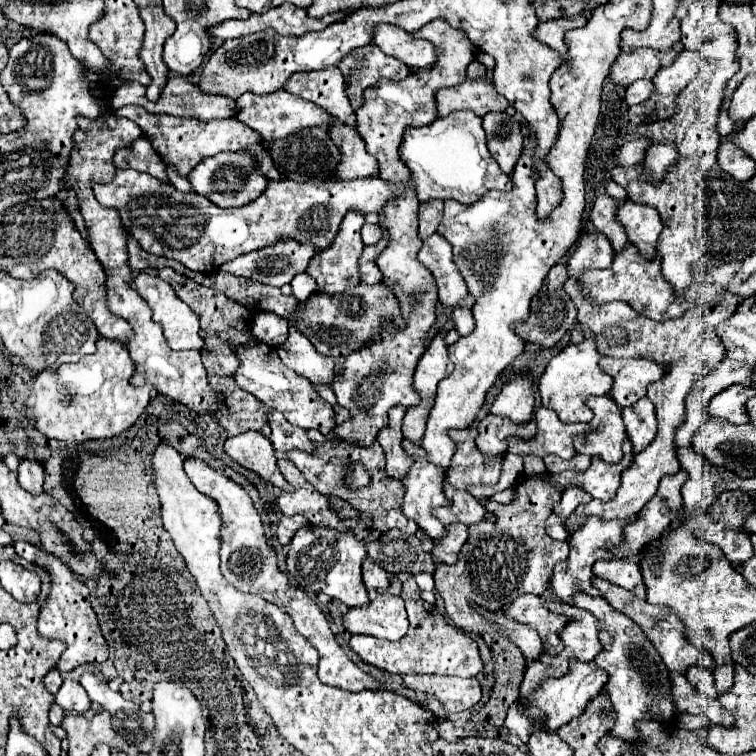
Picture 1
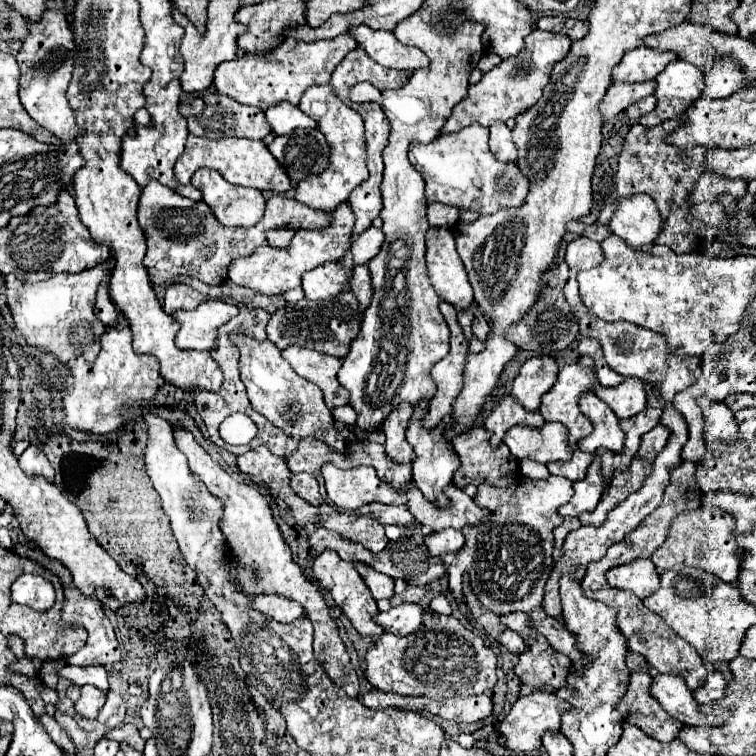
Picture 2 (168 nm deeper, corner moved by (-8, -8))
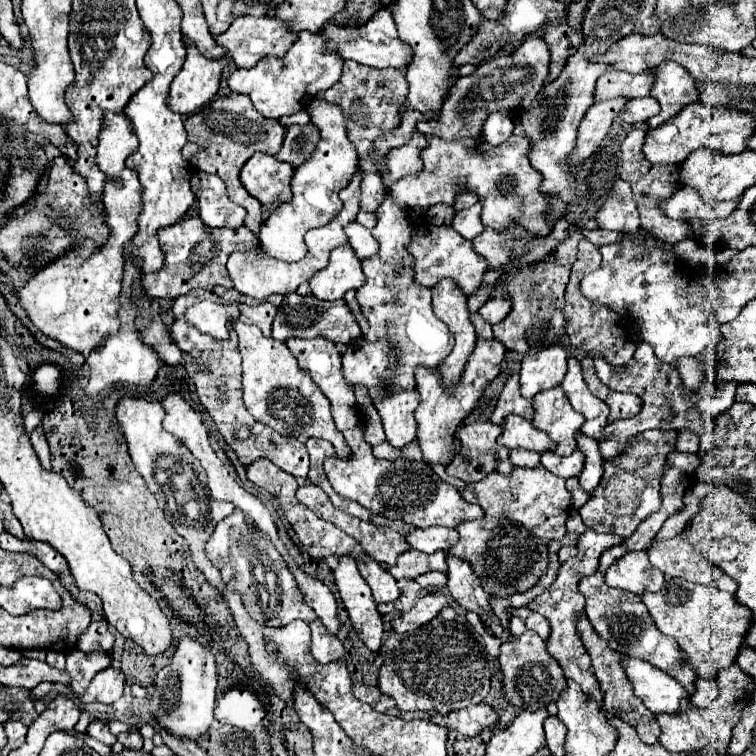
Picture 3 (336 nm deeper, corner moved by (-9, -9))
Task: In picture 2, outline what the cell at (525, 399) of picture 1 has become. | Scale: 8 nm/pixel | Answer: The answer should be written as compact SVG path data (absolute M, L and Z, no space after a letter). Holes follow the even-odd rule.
M536 356L528 358L520 374L514 378L512 384L512 396L518 398L518 402L526 410L538 410L540 408L540 398L546 394L558 376L558 362L550 356Z

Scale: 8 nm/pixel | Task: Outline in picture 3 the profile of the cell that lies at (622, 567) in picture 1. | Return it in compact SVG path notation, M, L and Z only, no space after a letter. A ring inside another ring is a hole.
M629 551L617 563L607 569L605 583L615 589L643 595L647 591L659 591L663 587L663 573L653 567L645 551Z

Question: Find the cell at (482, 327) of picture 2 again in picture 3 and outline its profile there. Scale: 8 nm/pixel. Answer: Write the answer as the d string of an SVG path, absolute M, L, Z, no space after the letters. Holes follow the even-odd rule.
M497 295L497 297L491 297L491 299L479 309L479 315L481 315L485 321L489 321L491 325L497 325L499 321L503 321L503 319L507 317L509 309L511 309L511 303L509 303L505 297Z

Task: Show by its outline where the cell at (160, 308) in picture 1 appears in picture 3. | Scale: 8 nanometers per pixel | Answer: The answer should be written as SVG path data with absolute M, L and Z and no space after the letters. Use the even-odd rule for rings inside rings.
M203 299L197 305L187 309L185 319L189 325L199 329L201 333L223 341L229 337L227 321L231 319L231 323L233 323L239 319L239 307L235 303L223 305L223 303L213 303L209 299Z

